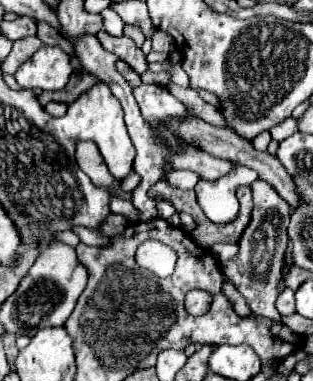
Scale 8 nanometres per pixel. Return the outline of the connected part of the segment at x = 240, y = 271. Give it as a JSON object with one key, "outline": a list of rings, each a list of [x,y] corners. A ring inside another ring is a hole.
{"outline":[[[256,180],[252,184],[252,196],[254,196],[254,208],[250,224],[246,226],[246,232],[238,240],[238,256],[222,264],[222,272],[230,278],[232,284],[242,292],[248,306],[258,316],[268,316],[270,320],[280,320],[280,314],[274,306],[274,300],[278,296],[278,288],[282,282],[282,266],[284,266],[284,252],[288,246],[288,222],[290,222],[290,206],[286,200],[270,188],[264,180]]]}

